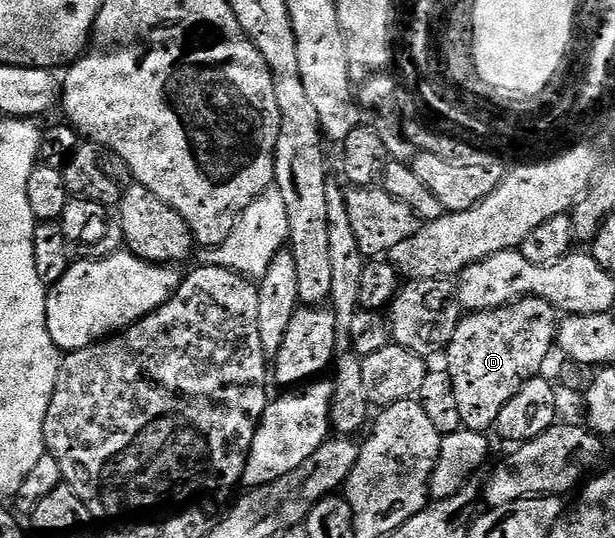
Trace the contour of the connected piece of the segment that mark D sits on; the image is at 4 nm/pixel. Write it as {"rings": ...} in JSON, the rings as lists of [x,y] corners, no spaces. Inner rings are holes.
{"rings":[[[524,296],[521,300],[513,300],[511,304],[487,312],[463,315],[456,326],[456,334],[452,334],[452,342],[444,350],[447,364],[445,367],[451,376],[463,429],[483,434],[493,429],[500,410],[504,410],[504,402],[508,402],[508,398],[512,398],[512,394],[516,394],[516,390],[520,390],[526,380],[539,375],[550,356],[550,351],[555,351],[559,319],[558,309],[539,296]]]}

